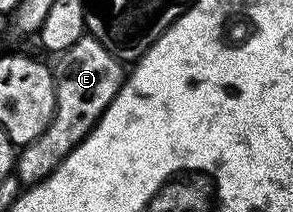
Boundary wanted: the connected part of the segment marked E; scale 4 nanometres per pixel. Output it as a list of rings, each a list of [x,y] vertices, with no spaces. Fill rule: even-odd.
[[[92,35],[79,38],[76,46],[68,46],[53,61],[54,97],[56,106],[48,126],[30,144],[21,145],[16,156],[16,175],[23,185],[39,184],[96,126],[96,122],[108,110],[116,94],[122,89],[124,79],[123,61],[116,59]]]

